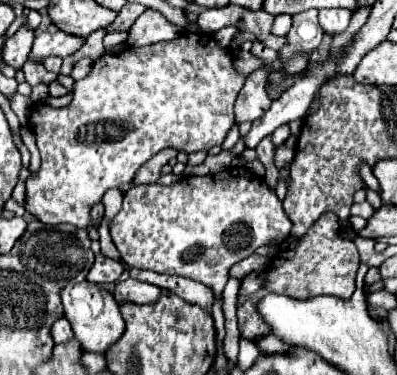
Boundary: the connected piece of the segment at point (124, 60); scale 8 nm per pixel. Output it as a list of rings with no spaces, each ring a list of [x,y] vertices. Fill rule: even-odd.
[[[182,34],[178,36],[176,40],[168,40],[168,42],[158,42],[158,44],[150,44],[150,46],[140,46],[140,48],[128,48],[124,52],[124,56],[120,54],[104,54],[102,58],[98,58],[90,70],[90,74],[84,78],[84,80],[78,80],[74,84],[74,90],[72,90],[72,102],[66,106],[66,108],[50,108],[46,104],[34,104],[32,108],[32,114],[30,114],[30,126],[34,130],[34,136],[36,136],[36,144],[38,144],[38,150],[40,150],[40,156],[42,156],[42,166],[40,170],[26,180],[26,210],[32,212],[40,222],[44,224],[74,224],[78,228],[86,228],[90,224],[90,218],[88,218],[88,212],[90,208],[102,200],[104,192],[108,188],[118,188],[122,184],[130,184],[134,180],[134,174],[136,170],[148,160],[152,158],[156,152],[160,152],[162,148],[178,148],[178,150],[184,150],[184,152],[196,152],[196,150],[210,150],[212,146],[220,146],[228,134],[228,130],[232,128],[234,124],[234,102],[236,102],[236,96],[240,92],[240,88],[244,86],[244,76],[240,76],[234,66],[232,66],[232,56],[230,56],[230,50],[228,48],[222,48],[218,46],[218,42],[210,36],[210,34]]]

